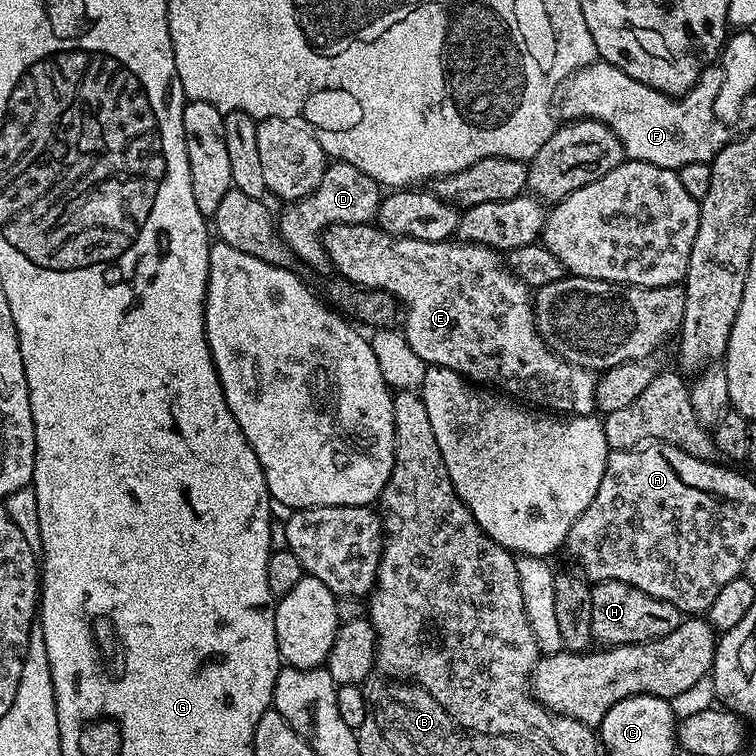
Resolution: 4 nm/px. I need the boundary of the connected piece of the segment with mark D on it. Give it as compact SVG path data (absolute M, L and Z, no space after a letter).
M332 162L325 167L322 182L309 196L291 201L284 213L279 213L278 227L280 237L288 244L293 257L310 267L324 264L324 232L332 224L367 224L375 221L376 211L382 199L381 185L362 174L358 166L343 162Z

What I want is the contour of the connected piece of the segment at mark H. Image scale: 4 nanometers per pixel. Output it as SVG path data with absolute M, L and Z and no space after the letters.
M602 580L592 584L590 626L597 645L641 644L670 634L679 626L682 613L670 602L654 598L621 580Z

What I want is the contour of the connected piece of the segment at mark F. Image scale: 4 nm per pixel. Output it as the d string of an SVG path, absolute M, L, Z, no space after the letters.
M598 58L593 64L582 66L561 82L554 104L558 112L560 108L565 121L597 120L610 126L610 130L614 130L614 134L622 142L624 155L629 160L650 162L654 166L673 170L678 170L690 162L707 164L724 149L730 139L729 125L714 112L714 100L718 97L719 87L723 82L723 70L720 66L712 67L705 67L696 85L677 98L630 78L630 74L618 70L618 66L610 66L605 60Z

